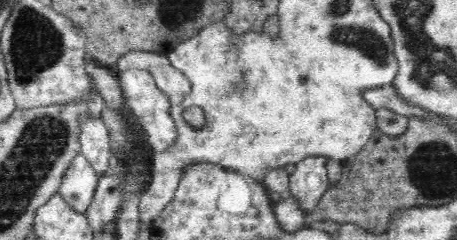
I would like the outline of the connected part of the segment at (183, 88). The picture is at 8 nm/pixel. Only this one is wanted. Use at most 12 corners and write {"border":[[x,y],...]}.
{"border":[[132,51],[114,69],[146,69],[156,86],[180,105],[191,91],[190,79],[166,54]]}

